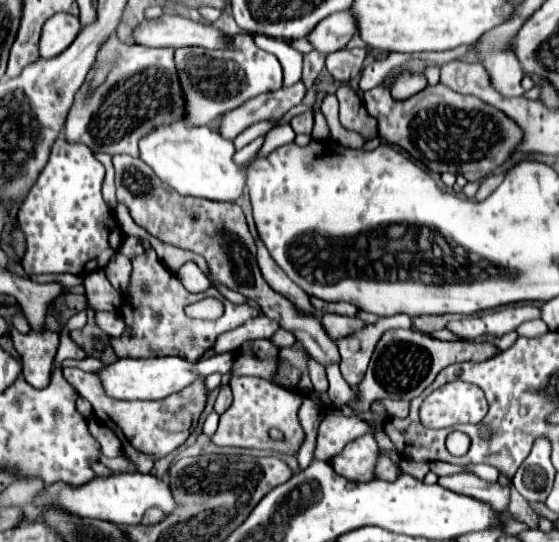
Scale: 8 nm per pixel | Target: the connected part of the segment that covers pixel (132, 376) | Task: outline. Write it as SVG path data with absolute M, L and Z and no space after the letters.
M221 353L211 359L201 359L199 363L191 365L181 357L143 357L143 359L117 359L109 365L103 365L97 371L101 387L105 395L113 399L163 399L173 391L181 391L199 375L207 377L211 373L227 373L233 367L233 353Z

